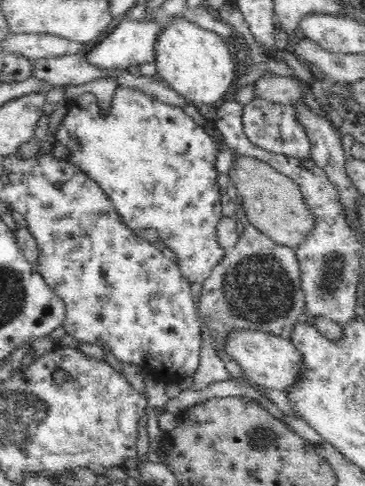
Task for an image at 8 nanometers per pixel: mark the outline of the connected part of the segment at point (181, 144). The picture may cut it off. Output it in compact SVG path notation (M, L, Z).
M127 86L115 88L109 109L101 108L98 99L90 92L68 101L67 105L67 115L55 134L56 143L67 146L71 153L67 160L105 191L129 228L157 230L165 247L175 252L183 276L190 283L203 284L227 253L219 246L216 235L223 206L215 161L224 151L222 142L217 143L181 107L168 105Z

